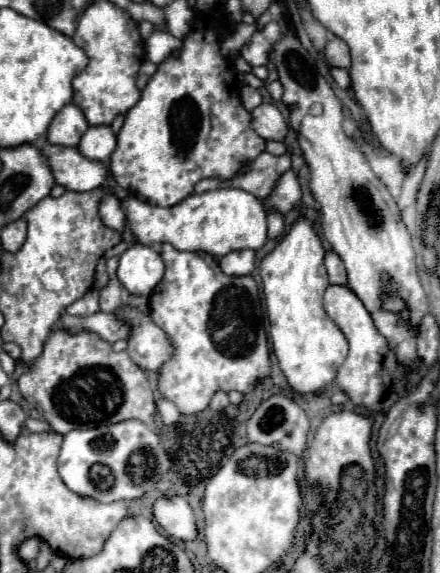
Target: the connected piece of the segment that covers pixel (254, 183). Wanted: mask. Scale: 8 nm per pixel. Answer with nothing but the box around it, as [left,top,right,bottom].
[195,152,291,200]

